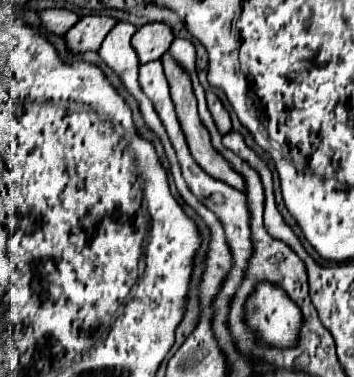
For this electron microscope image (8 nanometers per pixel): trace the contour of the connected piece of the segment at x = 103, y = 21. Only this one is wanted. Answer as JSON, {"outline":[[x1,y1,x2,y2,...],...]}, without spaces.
{"outline":[[83,16,65,34,67,46,77,54,83,54,87,50,99,50,101,42,105,40,105,36,109,34,109,30,115,24,117,24,117,20,111,16]]}

